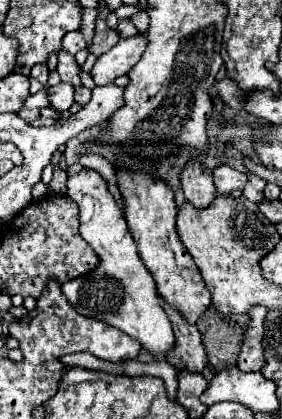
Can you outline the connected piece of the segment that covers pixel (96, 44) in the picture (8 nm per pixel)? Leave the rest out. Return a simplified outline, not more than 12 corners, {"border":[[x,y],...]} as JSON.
{"border":[[97,19],[91,53],[109,51],[119,41],[103,19]]}

